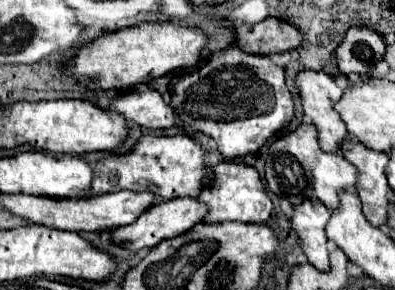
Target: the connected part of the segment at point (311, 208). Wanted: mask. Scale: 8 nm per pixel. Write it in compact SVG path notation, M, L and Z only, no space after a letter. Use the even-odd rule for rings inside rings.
M307 200L299 204L291 216L291 226L301 238L305 256L321 272L331 272L329 240L325 236L325 226L329 220L331 210L325 204L319 204L319 200Z

